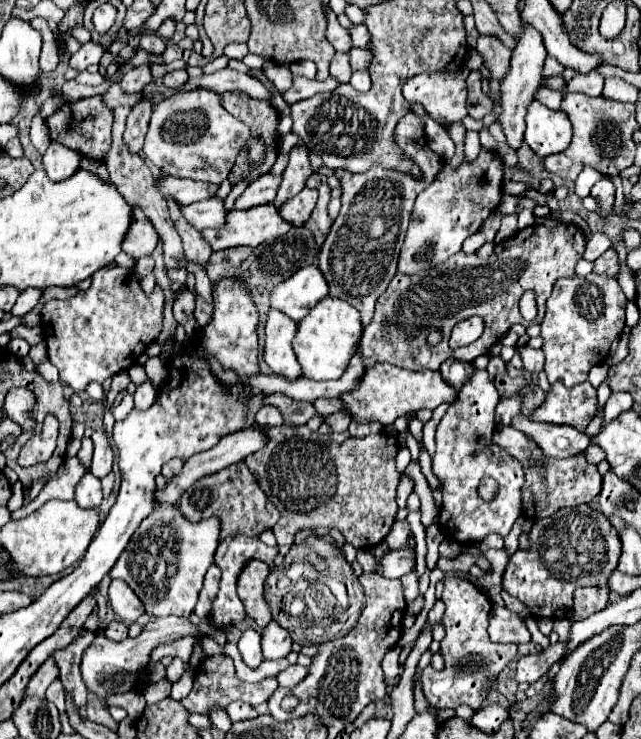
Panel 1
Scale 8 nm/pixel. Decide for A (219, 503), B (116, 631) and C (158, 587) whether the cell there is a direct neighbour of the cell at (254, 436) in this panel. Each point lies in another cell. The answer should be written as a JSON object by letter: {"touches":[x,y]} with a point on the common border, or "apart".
{"A":{"touches":[197,480]},"B":"apart","C":{"touches":[165,504]}}

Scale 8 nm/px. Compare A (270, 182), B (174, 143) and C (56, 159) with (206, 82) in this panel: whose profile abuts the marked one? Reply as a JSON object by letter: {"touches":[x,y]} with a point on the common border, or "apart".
{"A":"apart","B":{"touches":[197,89]},"C":"apart"}

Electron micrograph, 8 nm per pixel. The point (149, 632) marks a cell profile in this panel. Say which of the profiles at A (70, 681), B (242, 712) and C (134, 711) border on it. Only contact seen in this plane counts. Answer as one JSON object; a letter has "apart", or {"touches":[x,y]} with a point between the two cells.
{"A":{"touches":[81,663]},"B":"apart","C":{"touches":[117,693]}}

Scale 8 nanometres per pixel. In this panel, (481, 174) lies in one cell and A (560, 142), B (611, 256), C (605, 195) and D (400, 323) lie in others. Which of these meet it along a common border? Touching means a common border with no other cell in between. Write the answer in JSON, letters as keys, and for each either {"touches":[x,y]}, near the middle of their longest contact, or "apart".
{"A":"apart","B":"apart","C":"apart","D":{"touches":[428,268]}}

